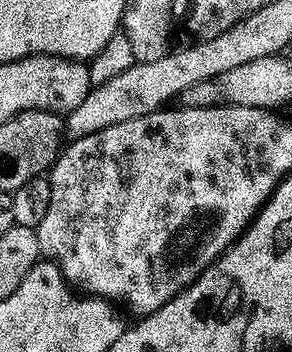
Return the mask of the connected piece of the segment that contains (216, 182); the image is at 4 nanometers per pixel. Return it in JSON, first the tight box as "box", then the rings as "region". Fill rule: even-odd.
{"box":[35,102,268,314],"region":[[[220,102],[217,108],[172,108],[176,106],[168,106],[158,112],[151,112],[149,116],[139,116],[133,120],[127,120],[126,122],[118,122],[114,126],[110,126],[106,130],[101,132],[95,132],[94,134],[86,134],[86,138],[78,138],[72,140],[61,151],[60,156],[56,159],[55,164],[50,169],[50,175],[48,181],[50,182],[50,207],[46,209],[46,218],[42,218],[42,222],[35,229],[36,237],[38,238],[38,246],[40,247],[41,257],[47,258],[60,265],[60,269],[64,271],[64,276],[70,282],[78,284],[82,282],[88,286],[87,291],[95,294],[100,298],[113,298],[112,296],[125,296],[126,299],[132,300],[134,307],[140,311],[140,314],[147,314],[149,312],[156,312],[162,307],[167,300],[172,299],[177,292],[183,292],[188,285],[194,283],[200,275],[205,272],[206,269],[212,267],[213,264],[219,260],[222,253],[229,248],[232,244],[239,240],[240,235],[248,229],[248,225],[252,223],[256,218],[257,212],[264,207],[264,203],[268,200],[266,194],[244,194],[244,111],[247,110],[246,106],[241,104],[229,104],[227,102]],[[164,252],[164,260],[156,260]]]}

